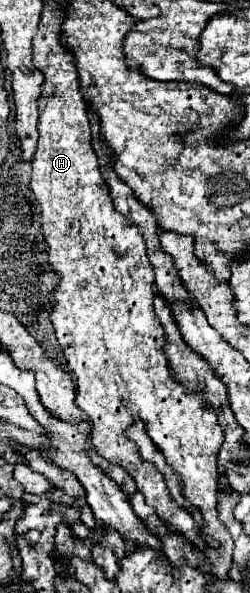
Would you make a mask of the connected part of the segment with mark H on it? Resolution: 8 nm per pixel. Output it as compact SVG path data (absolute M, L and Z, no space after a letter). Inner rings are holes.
M41 17L37 35L33 37L33 65L45 75L43 93L39 99L39 141L37 151L33 157L33 175L31 175L31 189L41 205L41 225L43 237L49 245L49 263L61 275L57 287L57 305L53 309L51 321L57 333L57 341L63 349L67 359L69 371L77 383L77 397L75 403L83 409L91 419L91 443L95 451L105 457L109 463L125 467L135 483L137 489L145 495L147 505L153 505L157 515L171 525L171 531L183 533L195 547L207 553L215 577L227 577L227 571L233 563L233 539L225 525L217 517L217 453L223 443L223 429L217 425L217 415L211 407L205 405L201 395L187 393L179 381L175 381L169 373L167 359L163 353L165 335L163 327L157 325L157 315L153 311L153 267L147 259L145 241L141 233L111 205L111 195L105 185L105 179L99 171L99 159L91 145L91 129L89 117L85 109L83 97L79 97L79 79L75 77L75 65L71 65L71 55L59 43L61 35L61 19ZM135 419L145 421L145 429L151 441L161 449L167 463L183 477L183 495L189 505L199 507L203 513L203 525L195 525L191 513L177 505L165 487L163 475L157 473L155 465L147 463L135 443L123 437L127 425ZM199 529L219 539L221 547L219 553L209 549L205 541L199 537Z

